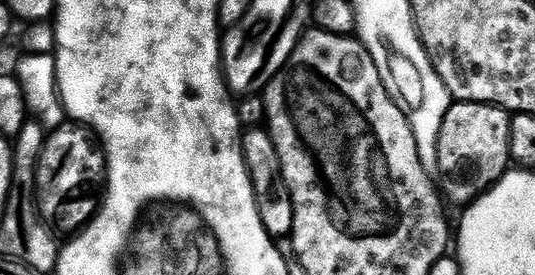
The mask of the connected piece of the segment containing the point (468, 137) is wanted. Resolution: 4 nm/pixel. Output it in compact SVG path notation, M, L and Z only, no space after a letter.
M460 101L451 104L448 115L444 115L444 123L440 127L438 167L448 169L448 159L456 159L456 143L462 143L464 153L468 153L464 157L468 159L478 159L480 151L484 153L486 149L486 167L490 173L490 186L494 185L512 165L510 119L511 114L501 109L499 105L482 105L478 101Z

